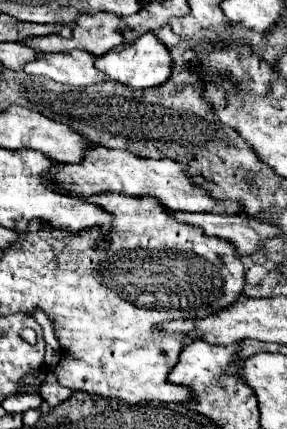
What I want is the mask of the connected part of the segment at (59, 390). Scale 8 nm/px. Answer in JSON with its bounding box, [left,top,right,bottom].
[40,371,72,408]

